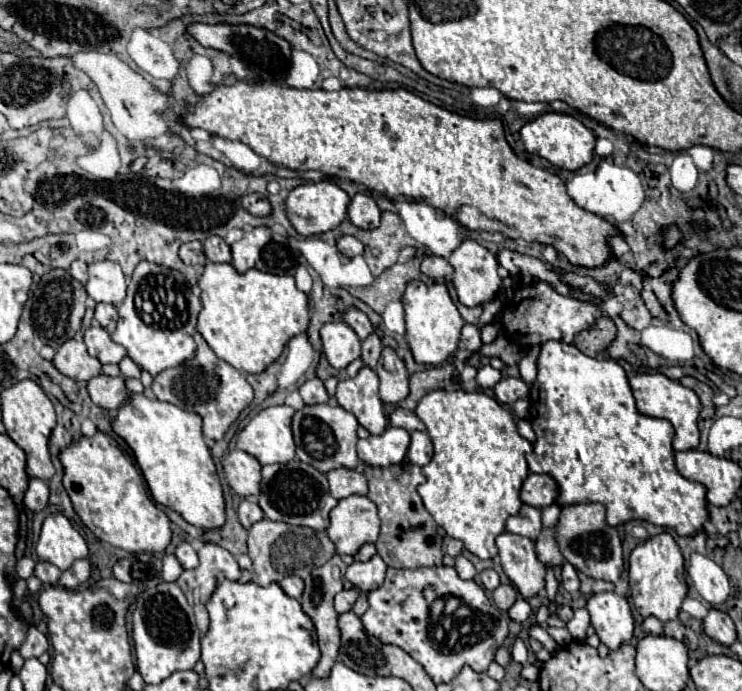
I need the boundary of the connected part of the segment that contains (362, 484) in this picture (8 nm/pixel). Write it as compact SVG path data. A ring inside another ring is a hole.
M332 469L328 473L328 481L330 481L330 493L338 501L346 499L350 495L366 495L368 493L366 477L354 469Z

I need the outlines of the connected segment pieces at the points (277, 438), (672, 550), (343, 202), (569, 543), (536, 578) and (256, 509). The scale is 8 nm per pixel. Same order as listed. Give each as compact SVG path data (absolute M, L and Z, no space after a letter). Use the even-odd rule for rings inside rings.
M274 405L262 409L238 433L236 447L256 457L262 465L288 463L294 459L292 437L294 409L288 405Z
M660 533L654 535L646 541L642 541L640 545L636 545L630 553L628 559L628 581L630 581L630 597L634 601L636 611L642 617L658 617L660 621L670 621L678 615L680 605L686 597L686 583L682 581L682 573L684 573L684 559L682 553L676 545L676 541L672 539L670 533Z
M330 181L304 183L304 185L298 185L290 191L290 195L286 199L286 215L292 223L292 227L300 235L310 237L310 235L320 235L324 231L338 227L348 217L348 205L350 205L350 197L338 185L334 185Z
M584 503L584 505L568 505L562 507L558 519L558 547L568 563L572 563L578 571L586 573L592 579L618 581L624 561L622 561L622 545L618 531L610 527L604 519L606 507L602 503Z
M504 531L496 537L496 547L500 551L502 569L520 595L524 599L538 595L544 589L546 565L538 559L536 543L528 537Z
M244 499L244 501L238 505L238 519L240 519L240 523L244 525L244 529L250 529L252 523L260 521L262 517L264 517L264 513L262 513L262 509L260 509L260 505L258 505L256 501Z

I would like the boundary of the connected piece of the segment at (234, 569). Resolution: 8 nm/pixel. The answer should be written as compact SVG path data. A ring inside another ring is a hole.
M206 543L200 551L200 565L196 569L184 571L178 577L178 585L180 589L186 593L188 603L196 615L196 625L202 633L206 633L208 629L208 611L204 607L204 603L208 601L208 597L212 595L216 583L220 579L240 579L240 567L236 563L236 559L220 545L214 543ZM194 591L200 591L198 603L194 601Z

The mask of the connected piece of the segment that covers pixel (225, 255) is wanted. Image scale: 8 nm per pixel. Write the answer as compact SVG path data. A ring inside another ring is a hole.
M212 235L204 241L204 251L206 251L206 257L210 261L224 261L224 263L230 263L232 261L232 253L230 253L230 245L218 237L218 235Z

